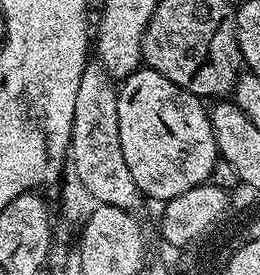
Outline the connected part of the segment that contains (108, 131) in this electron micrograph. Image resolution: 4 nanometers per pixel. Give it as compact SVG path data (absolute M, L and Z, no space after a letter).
M96 61L86 62L83 76L80 77L78 96L75 97L75 117L72 118L72 141L70 143L71 167L78 172L84 186L94 195L98 204L106 207L121 208L124 211L138 212L145 202L131 171L127 168L127 161L123 158L123 149L119 140L119 113L117 91L110 76Z

